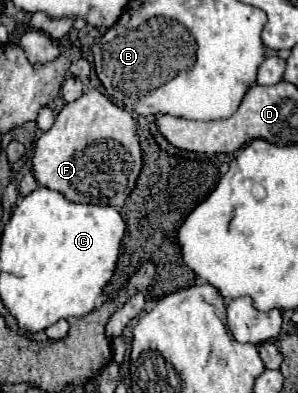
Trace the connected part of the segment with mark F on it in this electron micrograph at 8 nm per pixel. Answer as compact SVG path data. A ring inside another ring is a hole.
M87 91L77 101L67 103L57 113L53 127L39 135L31 163L37 183L63 193L67 201L121 209L141 171L135 121L99 91Z

